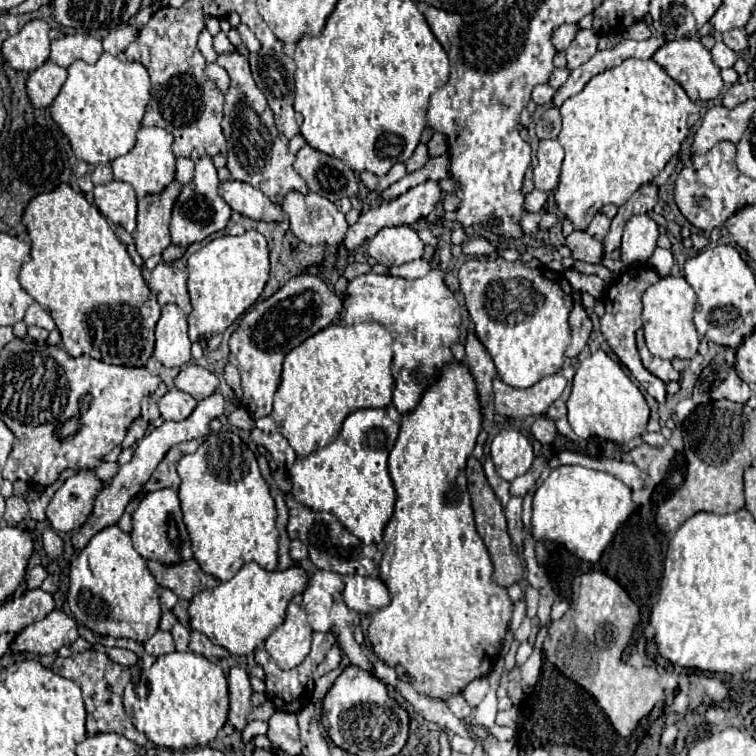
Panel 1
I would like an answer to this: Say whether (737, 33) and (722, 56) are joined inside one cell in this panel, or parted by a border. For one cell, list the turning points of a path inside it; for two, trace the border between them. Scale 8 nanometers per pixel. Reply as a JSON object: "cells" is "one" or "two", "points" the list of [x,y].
{"cells":"two","points":[[718,38],[722,39],[722,41],[729,48],[731,48],[731,50],[734,50],[736,53],[740,55]]}

